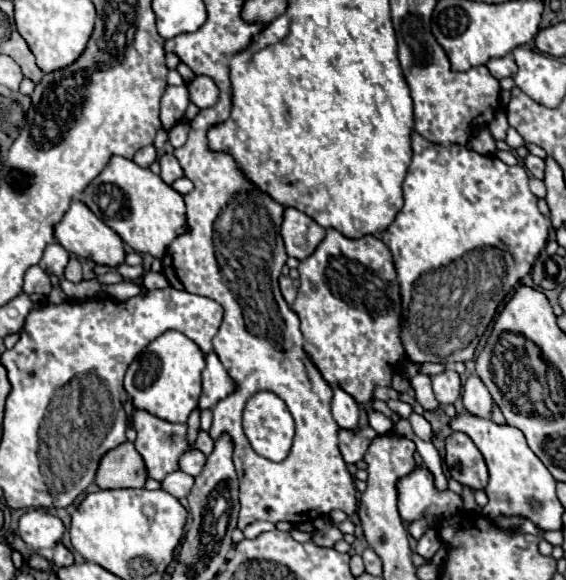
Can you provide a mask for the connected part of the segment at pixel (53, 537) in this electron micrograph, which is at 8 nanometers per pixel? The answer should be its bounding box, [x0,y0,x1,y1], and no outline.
[17,509,65,551]

